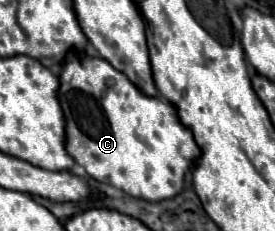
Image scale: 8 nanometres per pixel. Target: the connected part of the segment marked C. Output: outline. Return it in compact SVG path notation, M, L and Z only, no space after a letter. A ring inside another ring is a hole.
M69 53L63 63L61 73L59 101L67 121L67 153L99 183L113 185L125 193L145 199L145 201L163 201L179 195L185 185L185 173L193 169L199 159L199 147L191 139L191 131L179 123L175 109L159 99L143 95L121 71L113 69L101 57L75 57Z

